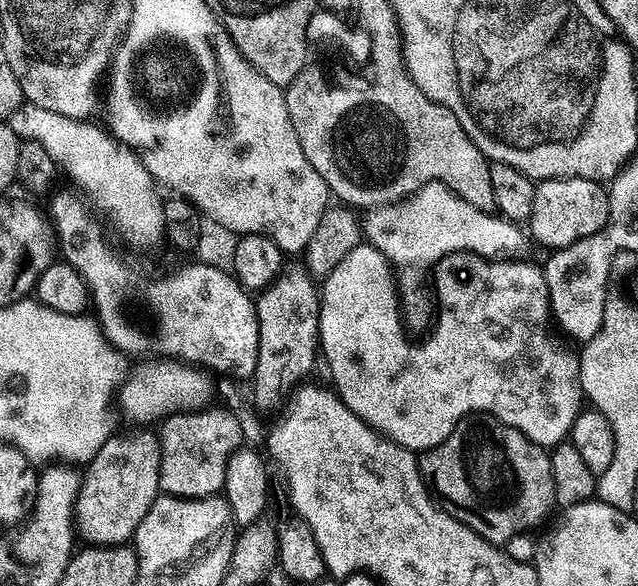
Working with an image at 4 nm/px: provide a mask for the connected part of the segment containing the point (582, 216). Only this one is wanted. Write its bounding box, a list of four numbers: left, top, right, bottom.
[527,178,609,251]

